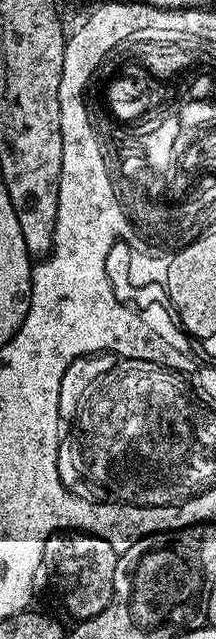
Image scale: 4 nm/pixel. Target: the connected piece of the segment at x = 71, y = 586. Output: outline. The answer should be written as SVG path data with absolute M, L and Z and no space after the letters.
M57 533L49 539L48 546L44 549L44 558L47 570L48 567L52 570L52 583L56 586L65 609L73 615L73 620L93 619L108 608L118 558L110 541L102 541L94 535L83 533Z

